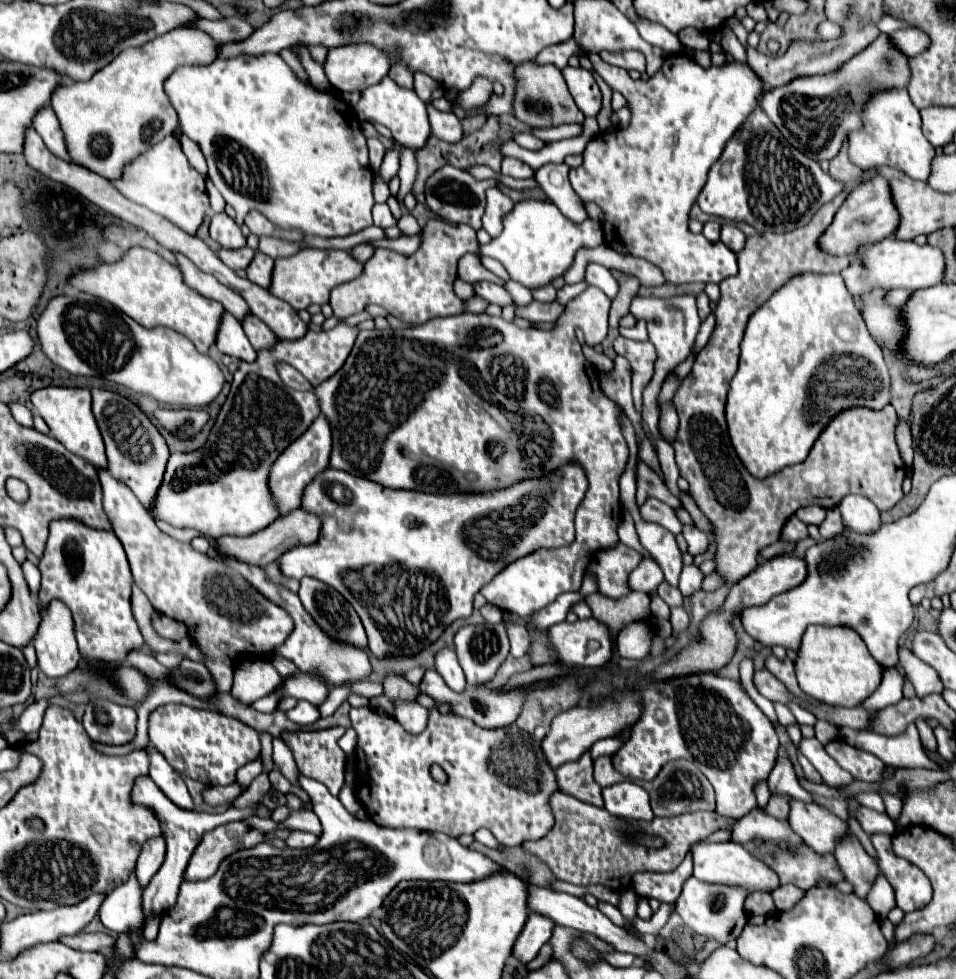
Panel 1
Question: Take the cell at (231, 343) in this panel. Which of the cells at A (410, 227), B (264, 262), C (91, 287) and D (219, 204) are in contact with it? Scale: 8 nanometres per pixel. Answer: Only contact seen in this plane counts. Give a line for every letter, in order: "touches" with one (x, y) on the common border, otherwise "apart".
A: apart
B: apart
C: touches (218, 328)
D: apart

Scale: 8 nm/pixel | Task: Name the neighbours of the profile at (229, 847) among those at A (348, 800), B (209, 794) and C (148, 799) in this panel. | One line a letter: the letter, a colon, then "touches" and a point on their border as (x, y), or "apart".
A: apart
B: apart
C: touches (202, 838)

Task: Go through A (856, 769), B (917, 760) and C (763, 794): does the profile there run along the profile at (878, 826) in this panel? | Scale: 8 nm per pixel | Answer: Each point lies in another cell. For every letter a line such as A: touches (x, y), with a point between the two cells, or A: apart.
A: apart
B: apart
C: apart

